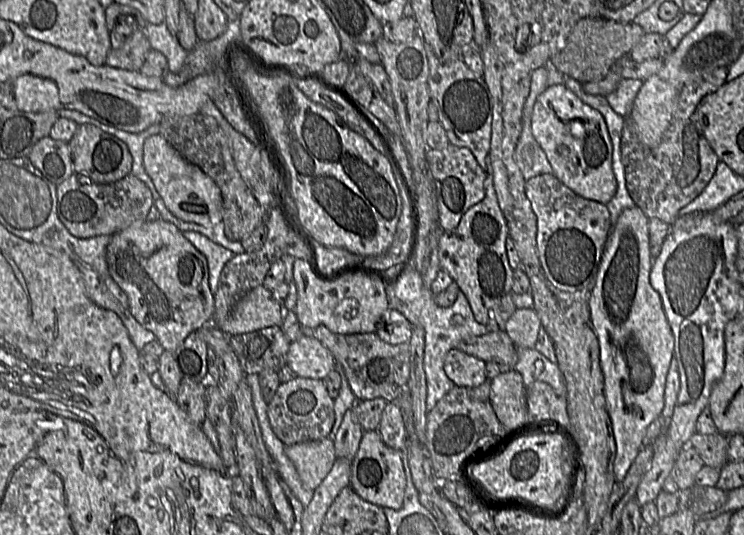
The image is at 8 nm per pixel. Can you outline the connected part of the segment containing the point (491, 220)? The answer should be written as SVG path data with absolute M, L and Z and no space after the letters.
M492 175L485 180L485 197L469 208L462 216L458 226L444 231L438 240L438 258L441 270L448 273L465 295L477 322L487 325L494 312L506 296L511 297L513 291L513 268L510 266L506 251L509 228L493 187Z

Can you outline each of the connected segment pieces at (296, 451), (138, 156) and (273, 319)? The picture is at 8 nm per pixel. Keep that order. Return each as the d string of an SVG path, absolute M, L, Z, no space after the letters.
M331 437L285 445L284 450L301 481L310 490L322 483L337 459Z
M59 110L57 114L73 120L79 125L93 125L122 140L133 157L131 175L143 181L150 190L156 190L143 165L143 145L147 138L161 135L189 163L198 166L219 187L222 197L222 219L224 234L231 241L241 241L259 225L264 223L264 209L258 203L237 171L229 140L218 121L209 115L196 113L178 119L164 119L139 133L131 133L108 126L75 110Z
M260 285L244 295L234 306L223 325L216 325L226 335L247 333L265 327L281 325L287 311L283 303L274 299L270 290Z

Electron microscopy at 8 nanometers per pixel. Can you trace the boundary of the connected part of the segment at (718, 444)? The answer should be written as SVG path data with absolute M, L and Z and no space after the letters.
M695 433L689 441L701 456L706 466L721 469L728 461L728 438L721 434Z

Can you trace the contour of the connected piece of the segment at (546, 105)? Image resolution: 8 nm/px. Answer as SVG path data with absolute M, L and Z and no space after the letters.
M563 83L552 84L541 93L533 107L531 130L546 154L553 175L579 196L607 204L615 195L617 182L612 168L613 145L602 114L583 102Z

